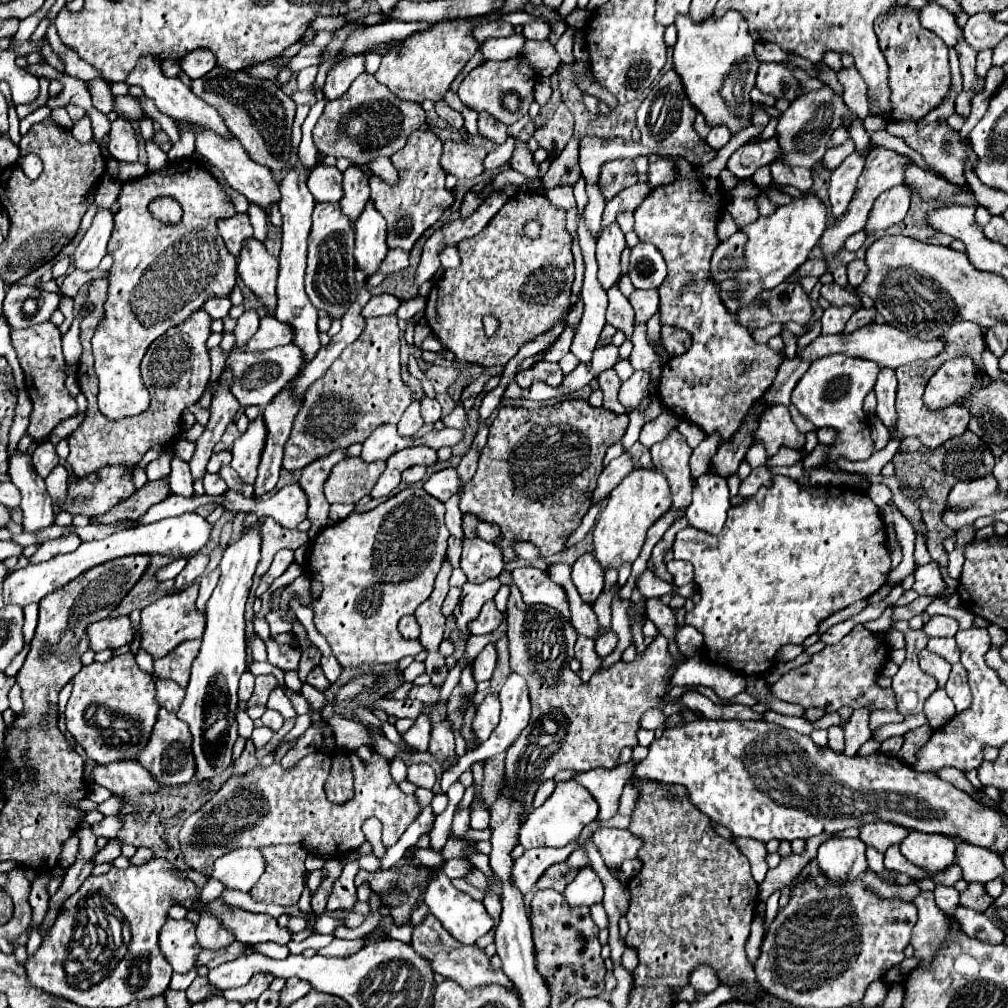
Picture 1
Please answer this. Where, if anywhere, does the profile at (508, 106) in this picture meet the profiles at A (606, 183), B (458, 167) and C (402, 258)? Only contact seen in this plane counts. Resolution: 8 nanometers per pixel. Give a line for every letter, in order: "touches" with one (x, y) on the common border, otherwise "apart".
A: apart
B: apart
C: apart

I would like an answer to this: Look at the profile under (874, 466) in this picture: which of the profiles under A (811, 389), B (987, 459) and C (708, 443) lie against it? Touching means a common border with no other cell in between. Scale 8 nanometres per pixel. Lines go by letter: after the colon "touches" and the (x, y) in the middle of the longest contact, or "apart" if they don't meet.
A: touches (857, 460)
B: touches (897, 450)
C: apart

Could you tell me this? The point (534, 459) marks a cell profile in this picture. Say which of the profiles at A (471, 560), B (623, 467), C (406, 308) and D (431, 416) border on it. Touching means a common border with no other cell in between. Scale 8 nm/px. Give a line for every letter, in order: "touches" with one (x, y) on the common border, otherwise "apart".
A: touches (501, 553)
B: touches (595, 485)
C: apart
D: apart

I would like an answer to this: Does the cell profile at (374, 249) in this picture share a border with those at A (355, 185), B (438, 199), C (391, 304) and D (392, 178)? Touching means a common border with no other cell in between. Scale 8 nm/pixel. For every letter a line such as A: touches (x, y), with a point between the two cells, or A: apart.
A: touches (362, 211)
B: touches (385, 223)
C: apart
D: apart

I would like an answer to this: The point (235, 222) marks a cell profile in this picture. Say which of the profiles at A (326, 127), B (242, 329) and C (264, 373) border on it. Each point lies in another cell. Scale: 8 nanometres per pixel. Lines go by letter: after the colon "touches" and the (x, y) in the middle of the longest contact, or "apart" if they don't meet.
A: apart
B: apart
C: apart

